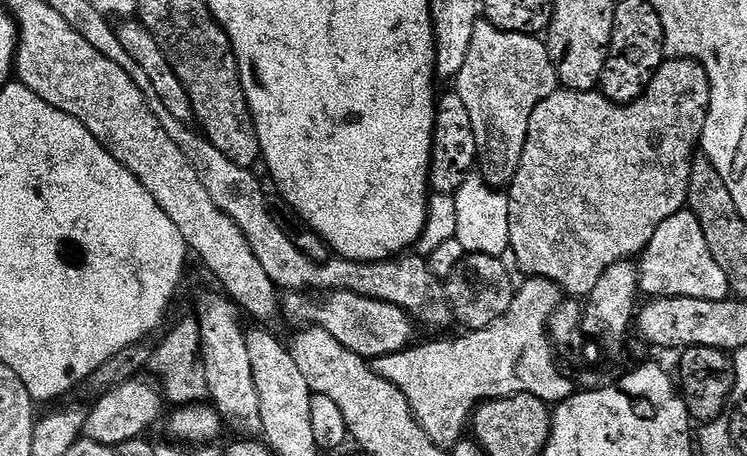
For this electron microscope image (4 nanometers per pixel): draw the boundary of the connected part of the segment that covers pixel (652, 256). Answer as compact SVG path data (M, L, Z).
M681 210L678 214L666 218L666 222L658 226L654 238L649 242L646 254L649 255L652 276L656 280L661 280L668 287L665 289L672 294L712 296L723 293L720 291L728 284L728 272L708 241L708 232L704 229L699 214L688 211Z

